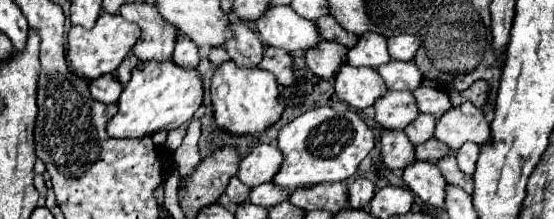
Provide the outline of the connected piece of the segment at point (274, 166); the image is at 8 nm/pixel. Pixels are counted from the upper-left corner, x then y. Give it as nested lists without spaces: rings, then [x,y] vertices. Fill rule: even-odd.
[[[258,145],[254,147],[240,163],[238,179],[248,187],[258,187],[262,183],[270,183],[274,175],[280,171],[282,153],[274,145]]]

